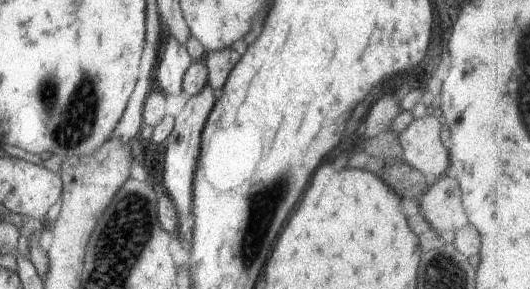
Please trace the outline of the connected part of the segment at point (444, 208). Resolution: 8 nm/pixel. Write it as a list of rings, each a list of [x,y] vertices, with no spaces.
[[[447,175],[436,179],[419,200],[430,227],[441,235],[451,235],[469,223],[461,205],[459,183]]]

